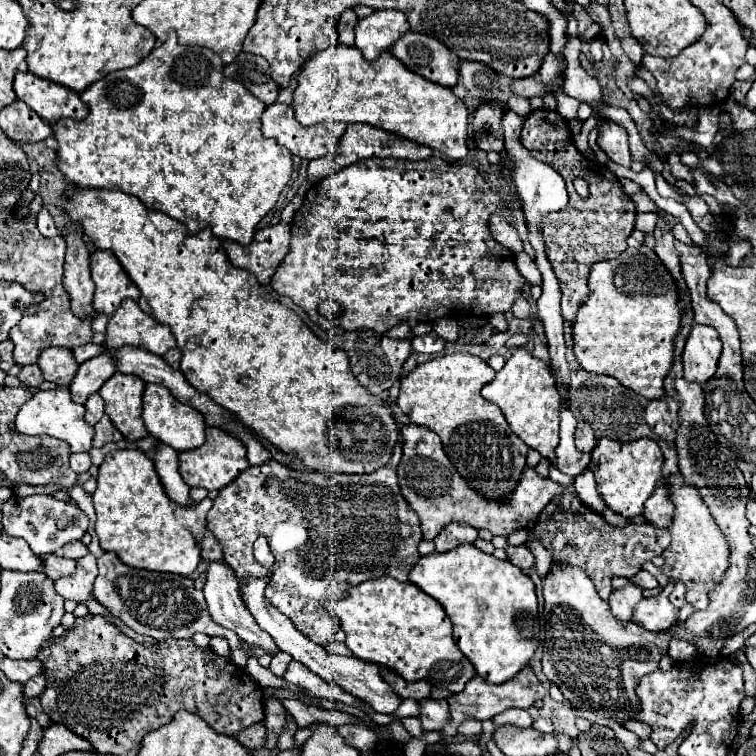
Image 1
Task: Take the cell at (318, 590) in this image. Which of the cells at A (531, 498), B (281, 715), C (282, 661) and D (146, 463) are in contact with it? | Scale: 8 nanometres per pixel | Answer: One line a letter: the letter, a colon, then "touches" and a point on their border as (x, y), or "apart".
A: touches (409, 504)
B: apart
C: apart
D: touches (207, 515)

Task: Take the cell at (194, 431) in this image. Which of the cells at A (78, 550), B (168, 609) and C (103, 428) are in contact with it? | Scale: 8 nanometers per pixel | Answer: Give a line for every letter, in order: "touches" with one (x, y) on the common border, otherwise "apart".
A: apart
B: apart
C: apart

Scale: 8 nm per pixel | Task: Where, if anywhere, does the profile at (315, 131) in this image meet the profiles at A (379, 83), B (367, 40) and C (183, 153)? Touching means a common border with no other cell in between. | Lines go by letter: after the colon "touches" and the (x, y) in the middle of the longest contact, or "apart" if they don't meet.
A: touches (314, 124)
B: apart
C: touches (272, 137)

